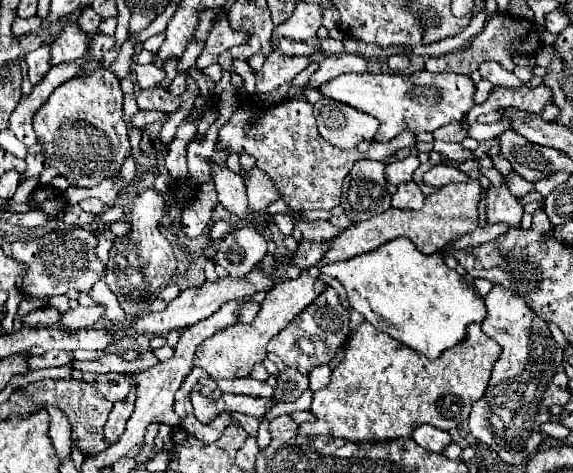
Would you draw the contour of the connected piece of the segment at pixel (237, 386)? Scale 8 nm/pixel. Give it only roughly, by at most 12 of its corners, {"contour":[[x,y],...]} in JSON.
{"contour":[[252,377],[218,379],[224,393],[270,397],[272,387]]}

